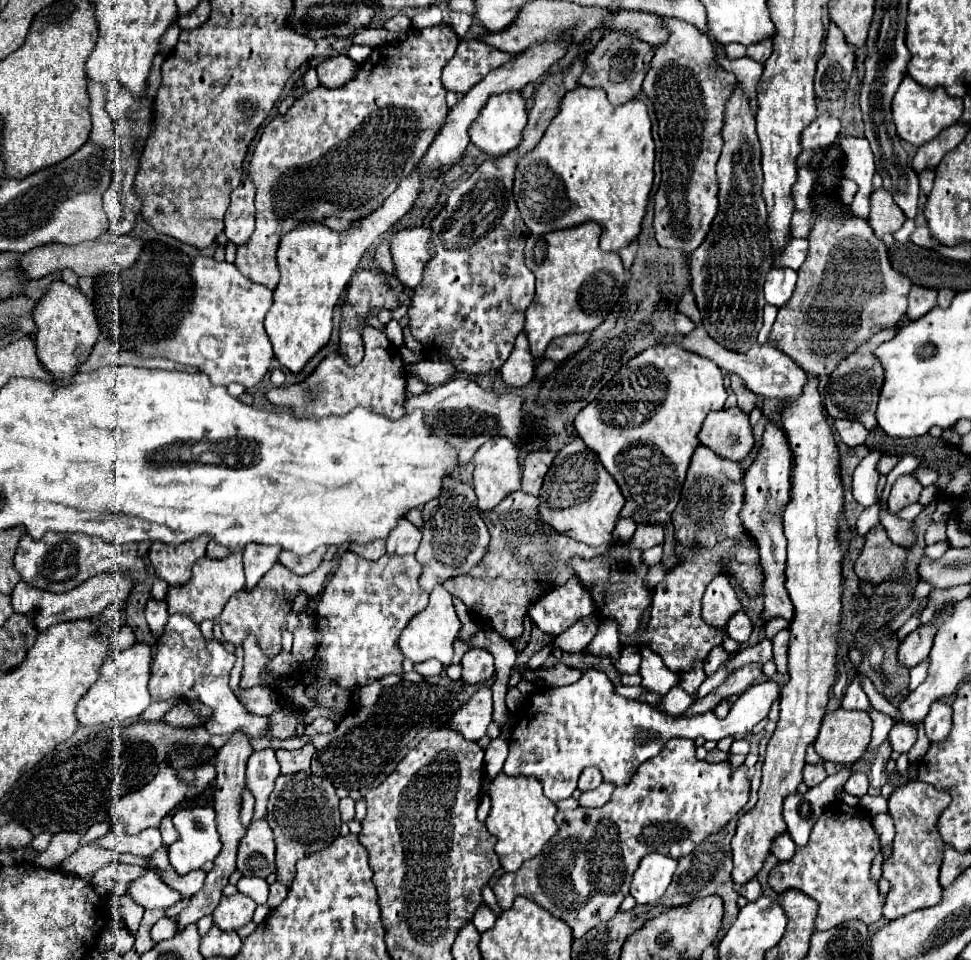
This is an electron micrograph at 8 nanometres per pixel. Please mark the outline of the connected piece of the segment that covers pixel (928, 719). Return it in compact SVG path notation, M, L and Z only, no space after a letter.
M937 700L931 704L929 714L923 720L925 726L925 734L929 738L929 742L941 742L949 736L953 722L951 722L951 706Z

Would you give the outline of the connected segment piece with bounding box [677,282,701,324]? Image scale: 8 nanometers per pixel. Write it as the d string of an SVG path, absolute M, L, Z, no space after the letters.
M687 282L687 286L685 286L685 292L683 292L683 296L681 296L679 304L677 304L677 310L687 314L696 324L701 322L701 314L697 306L695 306L695 298L693 298L693 292L691 292L691 282Z

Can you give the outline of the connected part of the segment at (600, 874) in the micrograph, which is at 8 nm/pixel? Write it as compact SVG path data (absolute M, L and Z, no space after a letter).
M673 738L665 744L659 756L641 764L633 774L629 784L617 786L611 800L599 808L575 808L567 812L557 812L555 822L559 832L549 840L547 848L533 860L525 862L517 872L503 874L495 880L493 894L501 910L507 910L517 896L525 896L537 902L541 908L549 910L553 916L567 922L573 930L573 938L585 936L591 928L613 918L629 894L631 876L637 864L649 852L659 852L669 858L681 858L693 852L693 848L707 836L719 832L747 802L749 802L751 782L747 778L747 766L741 764L733 768L729 762L707 762L697 760L695 742L685 738Z

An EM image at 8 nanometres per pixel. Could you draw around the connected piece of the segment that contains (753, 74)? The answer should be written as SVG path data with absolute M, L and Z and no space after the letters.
M717 44L717 52L719 52L719 62L725 70L733 72L739 80L739 84L743 86L744 96L748 100L749 106L752 111L757 112L757 80L761 78L761 72L763 72L763 66L751 58L739 58L739 60L729 60L725 56L725 50L723 46Z

